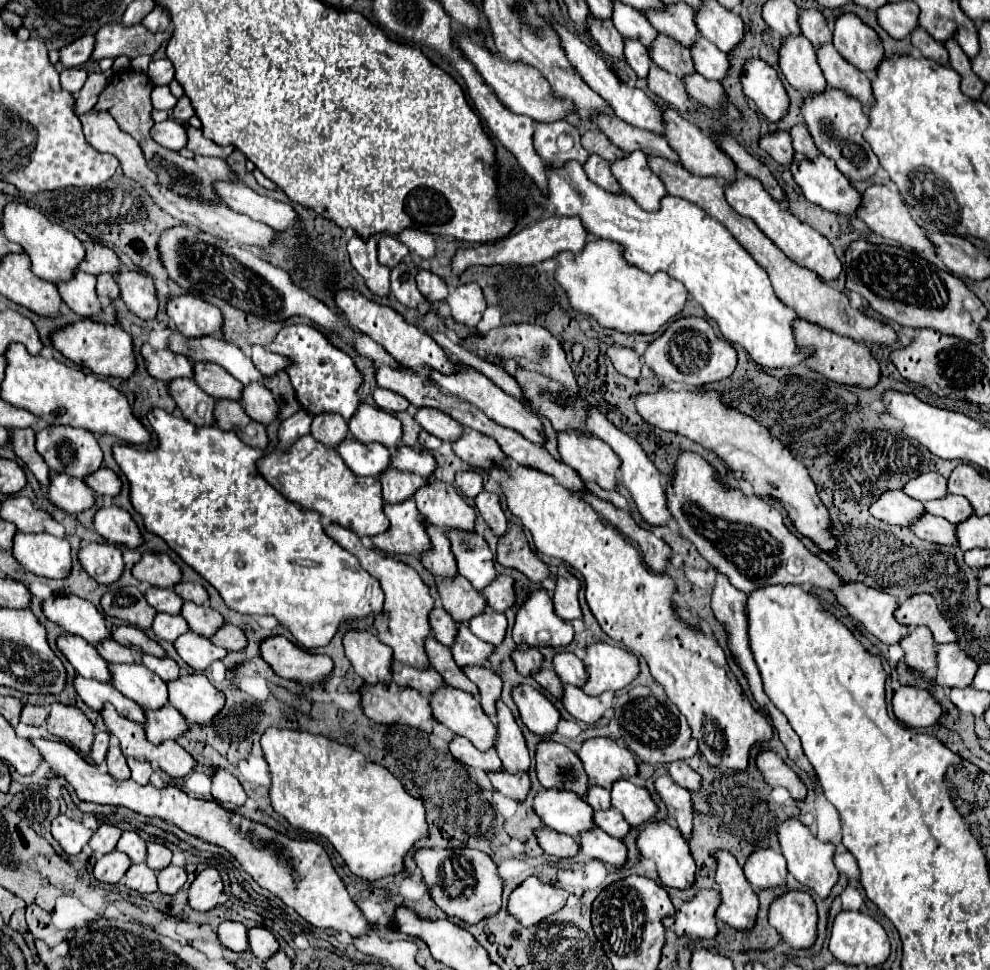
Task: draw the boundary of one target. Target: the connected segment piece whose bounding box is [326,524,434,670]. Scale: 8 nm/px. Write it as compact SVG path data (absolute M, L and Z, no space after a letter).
M326 524L326 534L330 538L334 538L344 550L348 550L350 554L354 554L360 560L360 566L370 574L376 576L376 580L380 582L382 590L384 590L384 614L380 618L376 618L374 626L378 630L378 638L392 646L394 650L394 660L400 664L408 664L416 670L424 670L430 668L430 660L428 654L424 650L424 640L430 634L430 612L434 608L434 598L430 596L430 588L422 582L422 578L418 576L416 570L412 570L408 564L394 560L390 556L384 556L378 550L372 548L364 548L360 538L356 534L352 534L350 530L336 526L336 524Z

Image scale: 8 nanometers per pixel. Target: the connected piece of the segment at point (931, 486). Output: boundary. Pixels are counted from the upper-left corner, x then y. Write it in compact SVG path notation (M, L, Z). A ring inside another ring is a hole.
M922 472L916 478L908 480L902 492L920 502L942 498L946 494L946 478L940 476L938 472Z

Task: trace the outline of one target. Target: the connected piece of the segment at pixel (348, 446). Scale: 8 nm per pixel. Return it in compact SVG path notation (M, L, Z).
M344 440L336 450L356 476L380 476L390 468L390 450L380 444Z

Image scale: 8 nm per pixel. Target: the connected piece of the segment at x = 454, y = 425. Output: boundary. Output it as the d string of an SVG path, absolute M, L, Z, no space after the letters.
M418 408L414 414L414 420L432 436L438 436L444 442L450 442L452 438L458 438L462 434L462 424L458 424L454 418L440 410L428 410L428 408Z

